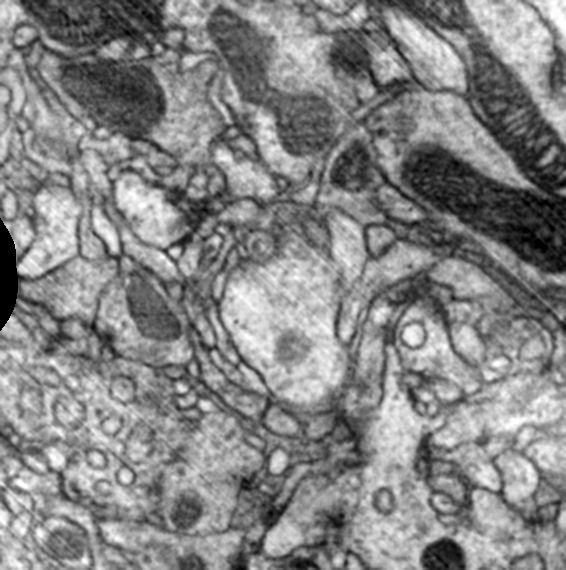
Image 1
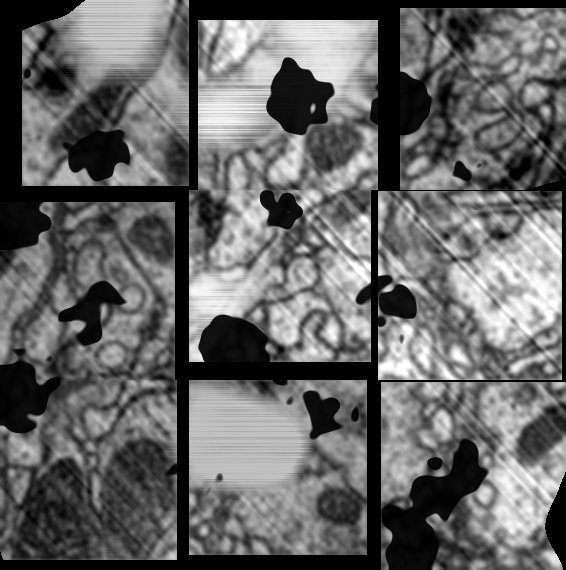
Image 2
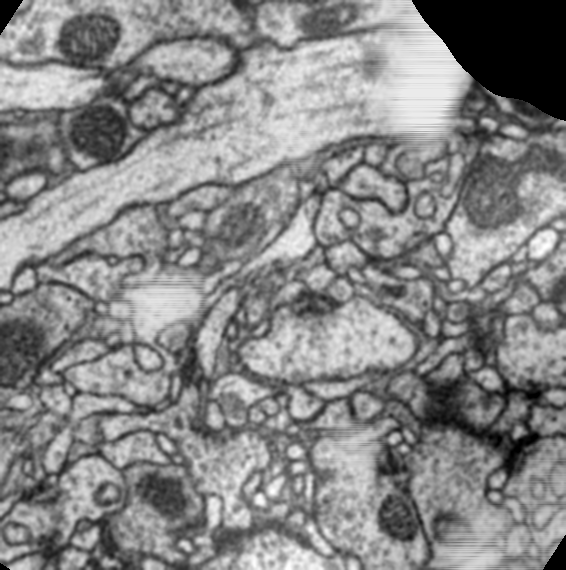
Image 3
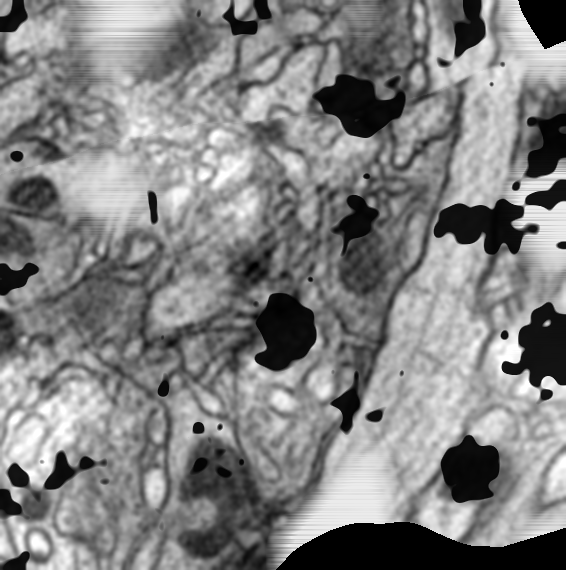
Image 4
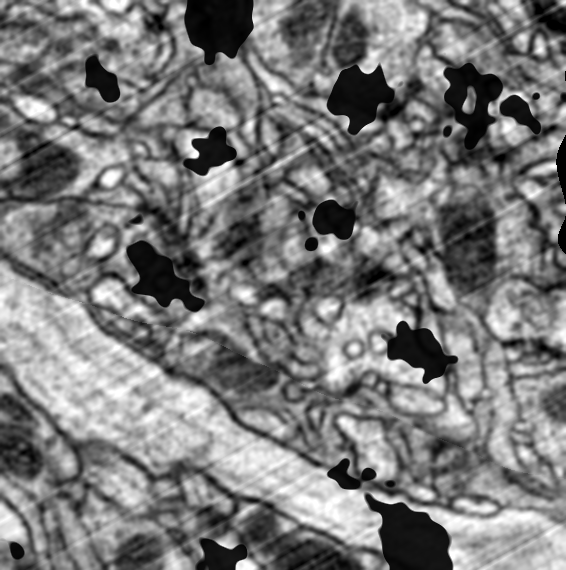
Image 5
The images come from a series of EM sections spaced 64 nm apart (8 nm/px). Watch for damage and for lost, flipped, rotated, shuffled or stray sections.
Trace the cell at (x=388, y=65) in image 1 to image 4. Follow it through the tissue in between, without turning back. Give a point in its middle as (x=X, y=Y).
(x=502, y=282)

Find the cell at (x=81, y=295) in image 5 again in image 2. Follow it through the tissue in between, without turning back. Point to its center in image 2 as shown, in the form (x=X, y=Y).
(x=63, y=301)

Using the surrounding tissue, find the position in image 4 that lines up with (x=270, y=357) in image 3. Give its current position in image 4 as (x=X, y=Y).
(x=242, y=204)

